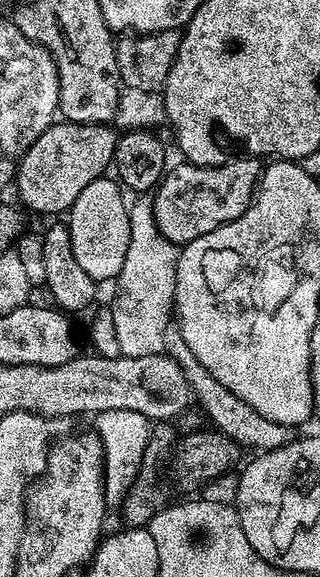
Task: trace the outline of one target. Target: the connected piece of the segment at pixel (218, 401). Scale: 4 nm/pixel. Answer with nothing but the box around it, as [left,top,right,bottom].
[164,318,297,450]

